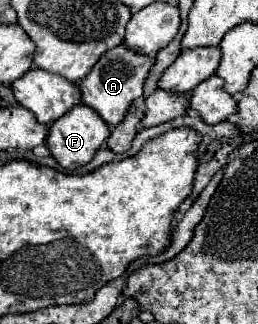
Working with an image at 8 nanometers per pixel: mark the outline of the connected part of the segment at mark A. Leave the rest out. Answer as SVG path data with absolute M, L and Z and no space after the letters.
M124 45L108 49L108 53L100 57L100 61L92 67L92 71L78 85L82 91L82 103L98 111L108 127L116 127L124 119L132 101L142 97L142 87L152 65L154 65L154 57L134 53L126 49Z

